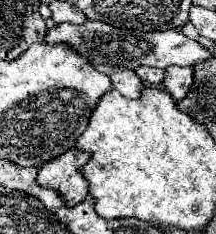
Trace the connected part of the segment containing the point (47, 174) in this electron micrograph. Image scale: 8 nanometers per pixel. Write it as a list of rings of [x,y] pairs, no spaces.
[[[72,148],[42,166],[36,176],[36,182],[44,188],[56,190],[66,202],[66,206],[76,206],[88,194],[86,178],[82,178],[82,174],[78,172],[86,164],[86,160],[86,154]]]

